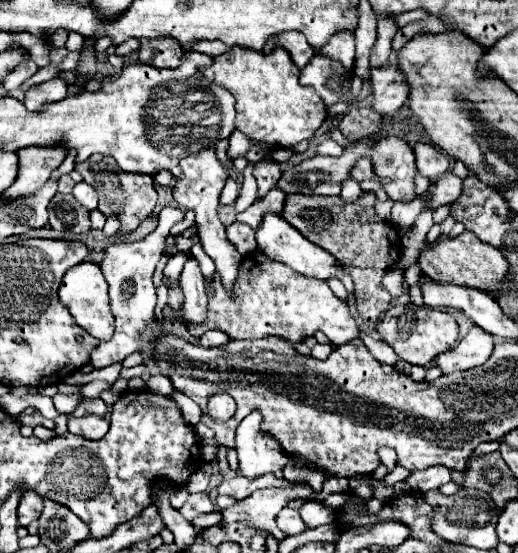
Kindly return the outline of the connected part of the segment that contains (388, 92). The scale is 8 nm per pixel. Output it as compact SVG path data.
M398 66L370 70L370 108L382 116L390 116L402 108L408 98L404 74Z

